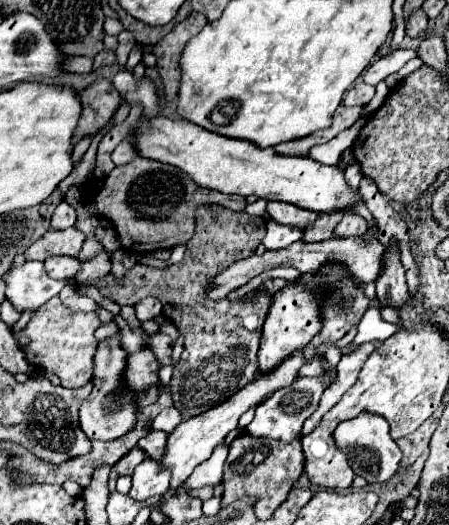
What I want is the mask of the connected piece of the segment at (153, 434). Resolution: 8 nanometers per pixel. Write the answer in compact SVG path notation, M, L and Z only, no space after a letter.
M151 430L145 438L141 438L139 446L141 446L141 450L143 450L149 458L159 460L161 454L165 454L165 442L167 442L167 436L169 436L169 434L165 434L165 432Z

